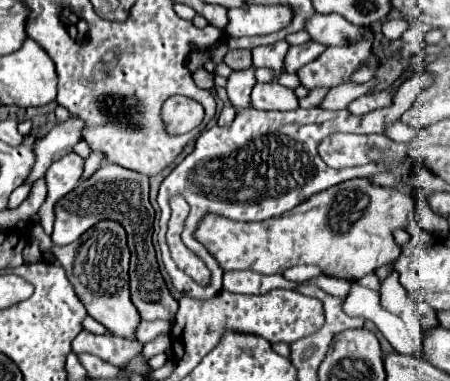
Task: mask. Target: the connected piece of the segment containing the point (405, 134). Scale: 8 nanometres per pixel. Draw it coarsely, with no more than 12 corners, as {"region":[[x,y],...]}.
{"region":[[399,119],[388,125],[385,135],[396,142],[408,143],[417,131]]}

